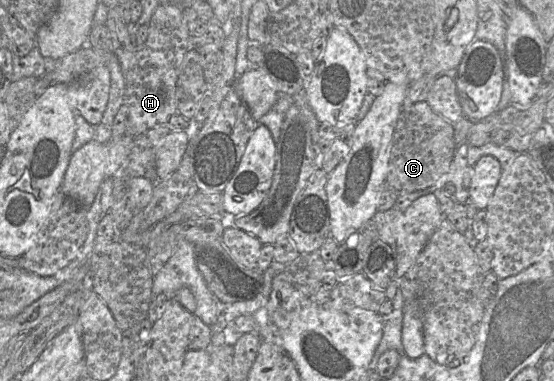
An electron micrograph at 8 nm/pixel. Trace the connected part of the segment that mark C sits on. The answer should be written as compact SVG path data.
M426 101L403 107L389 148L386 183L398 194L424 190L448 171L457 145L453 124L432 111Z

